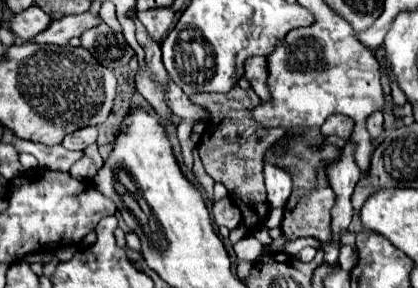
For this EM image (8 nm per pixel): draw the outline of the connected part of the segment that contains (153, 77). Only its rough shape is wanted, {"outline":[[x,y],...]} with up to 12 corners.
{"outline":[[138,17],[136,37],[146,65],[136,71],[136,91],[164,121],[168,75],[160,45],[144,31]]}

